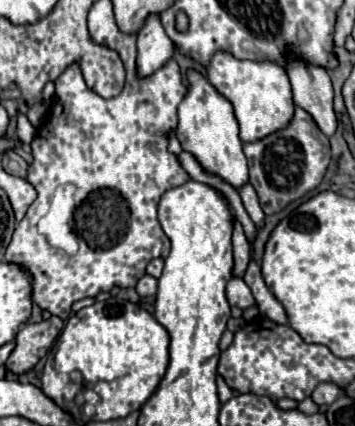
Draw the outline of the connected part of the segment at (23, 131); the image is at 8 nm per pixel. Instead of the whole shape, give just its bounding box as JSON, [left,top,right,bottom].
[16,112,36,144]

